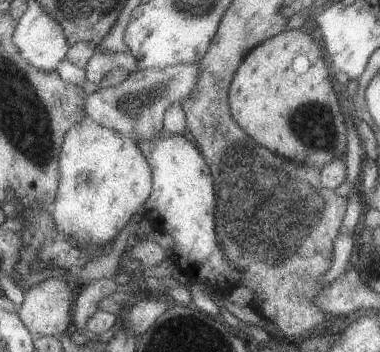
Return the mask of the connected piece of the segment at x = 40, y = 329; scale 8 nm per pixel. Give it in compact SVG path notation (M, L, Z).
M59 276L31 285L16 309L23 326L32 335L58 336L70 332L74 294Z

